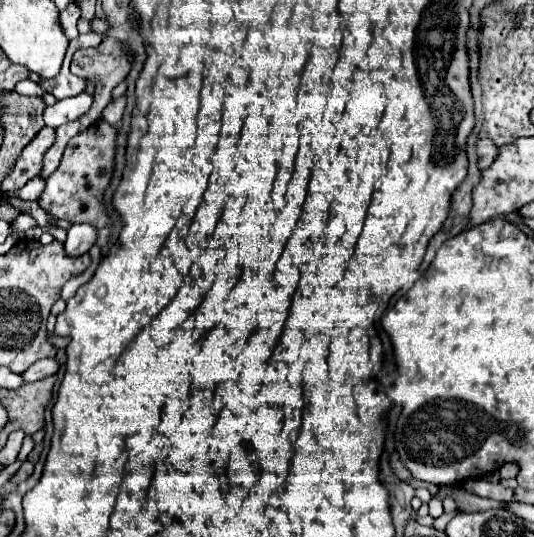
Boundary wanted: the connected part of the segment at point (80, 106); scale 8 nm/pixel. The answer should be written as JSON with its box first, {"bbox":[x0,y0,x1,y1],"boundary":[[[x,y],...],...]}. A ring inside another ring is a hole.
{"bbox":[43,92,93,128],"boundary":[[[81,92],[81,94],[71,96],[71,98],[57,100],[53,106],[45,108],[43,120],[47,126],[57,128],[57,126],[71,122],[71,120],[79,118],[81,114],[85,114],[91,108],[91,102],[93,102],[93,96],[87,92]]]}

